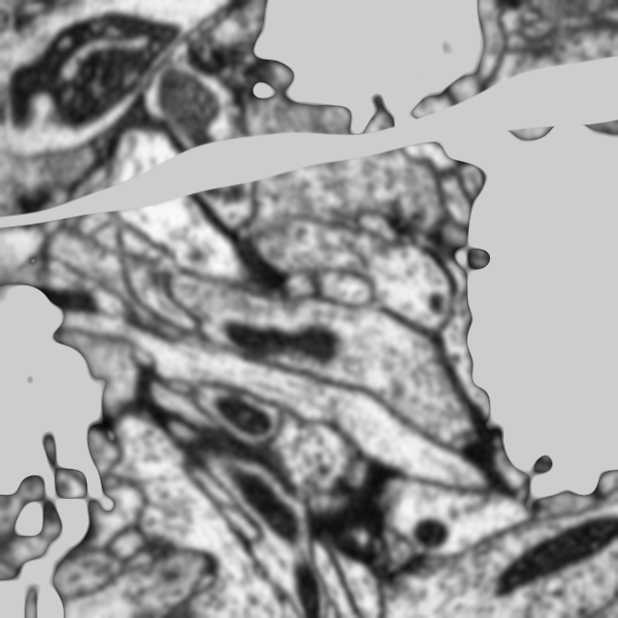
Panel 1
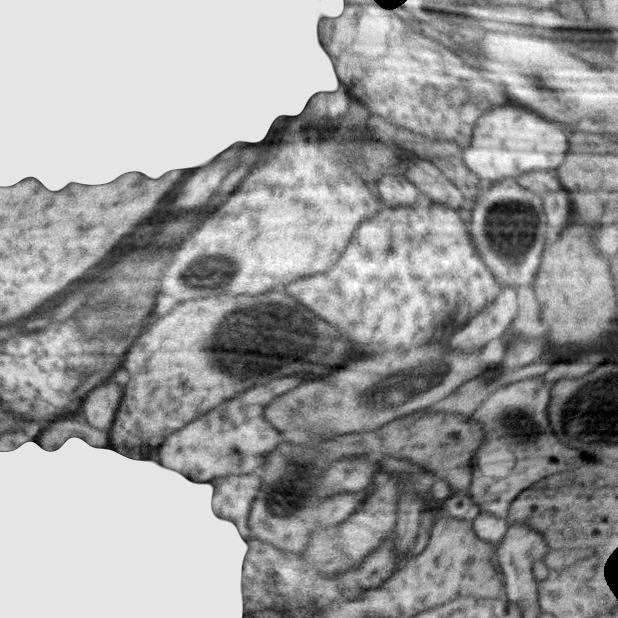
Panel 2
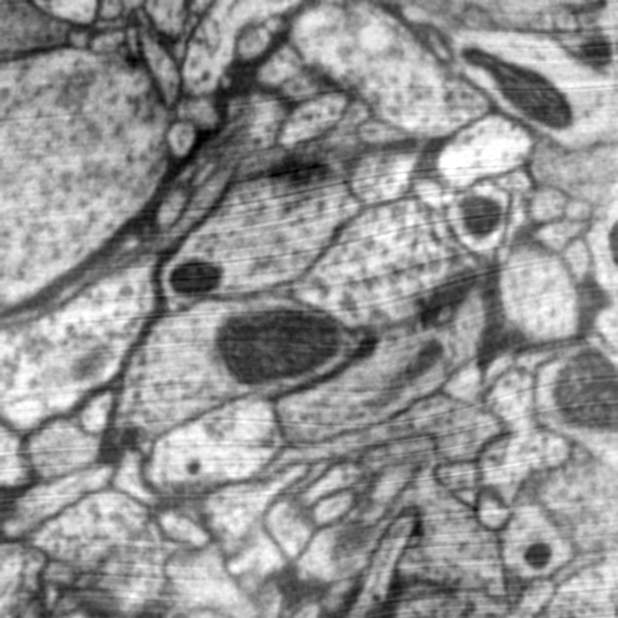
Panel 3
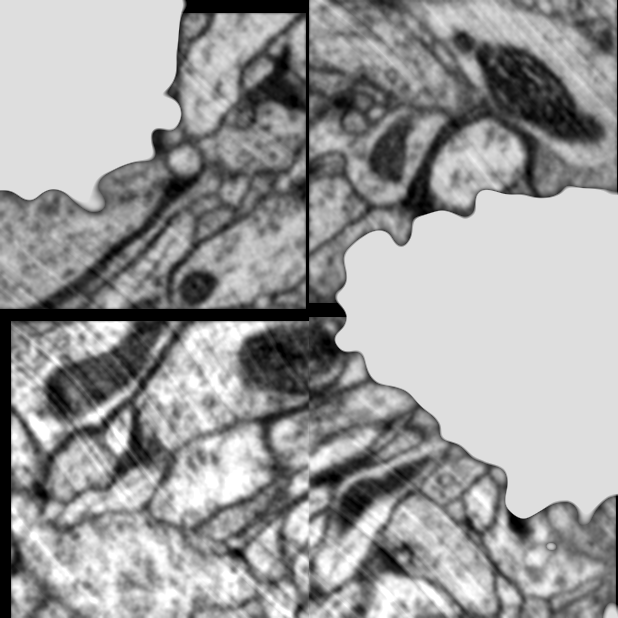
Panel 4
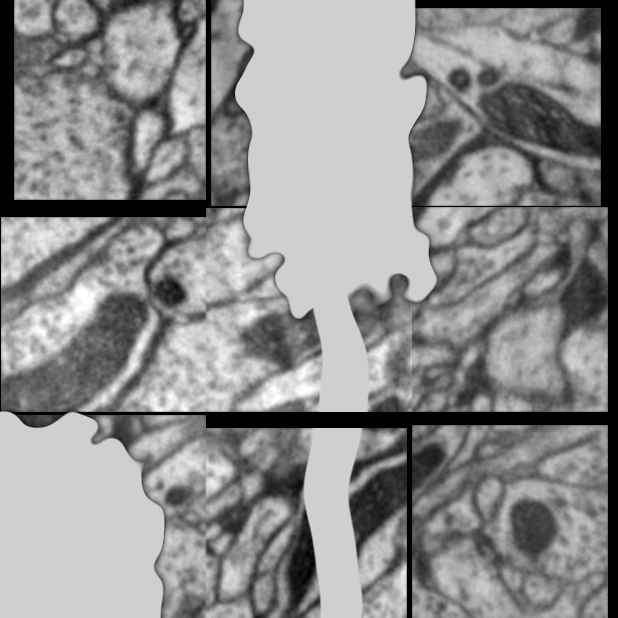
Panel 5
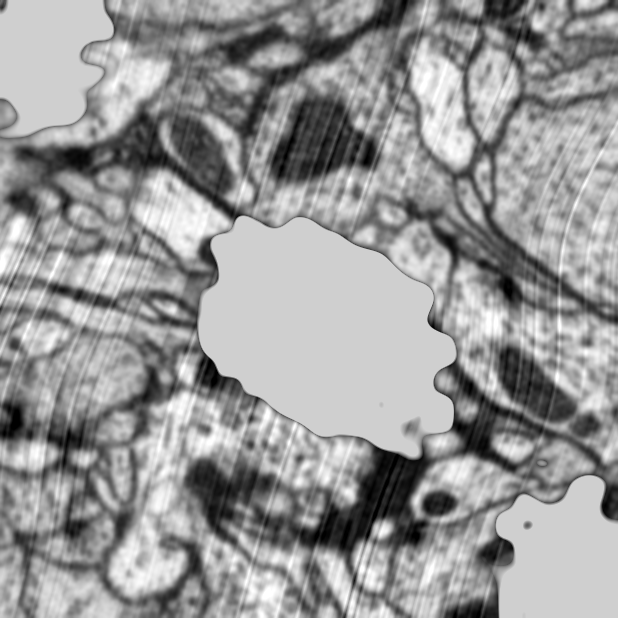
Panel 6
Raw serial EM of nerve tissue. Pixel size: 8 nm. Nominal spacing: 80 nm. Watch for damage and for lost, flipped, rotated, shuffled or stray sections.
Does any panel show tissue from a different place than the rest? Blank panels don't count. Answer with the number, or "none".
none

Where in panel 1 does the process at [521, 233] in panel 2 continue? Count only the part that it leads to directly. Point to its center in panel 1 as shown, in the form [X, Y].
[137, 245]

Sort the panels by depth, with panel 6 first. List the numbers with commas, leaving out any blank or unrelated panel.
6, 1, 5, 4, 3, 2

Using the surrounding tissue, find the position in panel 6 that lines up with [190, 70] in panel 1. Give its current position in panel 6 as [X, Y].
[192, 104]

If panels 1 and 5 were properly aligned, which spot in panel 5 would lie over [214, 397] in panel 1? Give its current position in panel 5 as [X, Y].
[421, 383]

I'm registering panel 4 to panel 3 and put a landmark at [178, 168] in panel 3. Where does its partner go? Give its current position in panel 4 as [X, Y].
[189, 178]

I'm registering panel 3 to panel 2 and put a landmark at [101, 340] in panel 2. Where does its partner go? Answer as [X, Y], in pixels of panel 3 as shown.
[102, 332]

